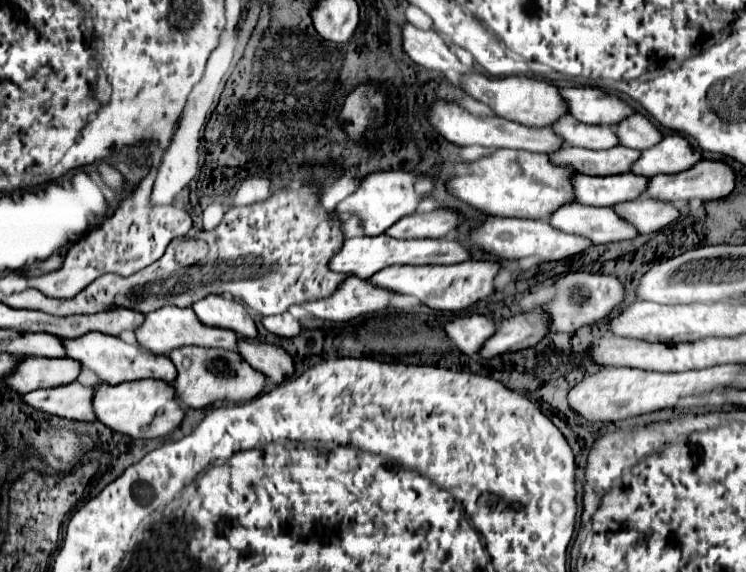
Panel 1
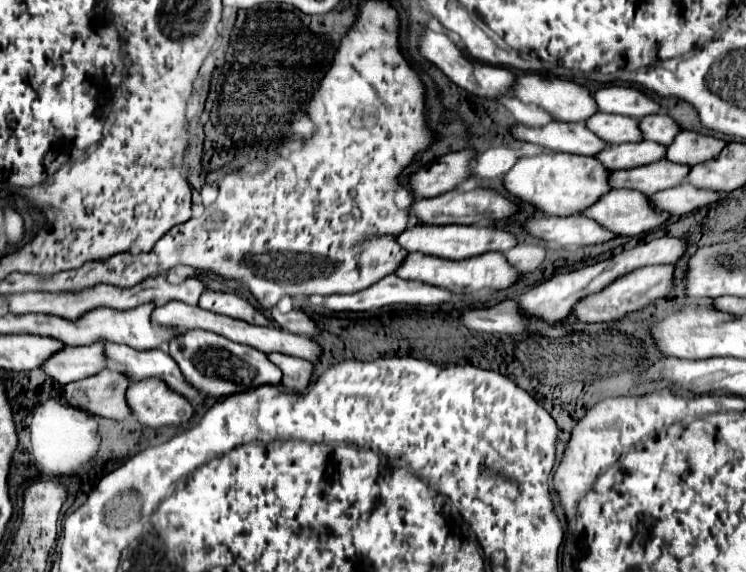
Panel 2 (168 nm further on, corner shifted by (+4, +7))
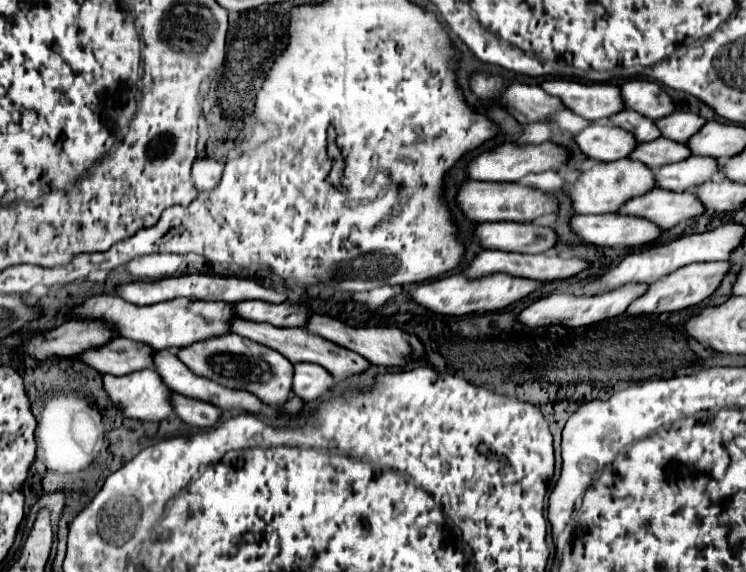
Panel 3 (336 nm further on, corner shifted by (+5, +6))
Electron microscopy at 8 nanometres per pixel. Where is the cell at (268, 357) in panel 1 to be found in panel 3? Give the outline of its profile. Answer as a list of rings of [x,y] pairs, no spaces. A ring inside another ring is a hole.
[[[294,363],[294,381],[292,381],[292,395],[314,401],[320,395],[324,395],[332,385],[334,379],[330,373],[326,373],[320,365],[314,363]]]

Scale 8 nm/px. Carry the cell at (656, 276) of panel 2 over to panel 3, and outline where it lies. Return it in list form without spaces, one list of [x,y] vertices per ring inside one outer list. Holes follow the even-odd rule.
[[[720,261],[720,263],[692,263],[692,265],[684,265],[676,271],[672,271],[670,275],[654,281],[648,285],[646,293],[640,295],[638,299],[634,299],[628,309],[626,315],[640,315],[640,313],[666,313],[666,311],[678,311],[690,305],[696,305],[700,301],[704,301],[706,297],[710,297],[714,293],[714,289],[718,287],[718,283],[722,281],[722,275],[728,271],[728,263]]]

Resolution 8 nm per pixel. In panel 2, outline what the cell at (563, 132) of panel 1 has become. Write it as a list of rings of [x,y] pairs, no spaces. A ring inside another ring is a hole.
[[[595,114],[585,122],[599,138],[607,140],[609,144],[623,144],[623,142],[639,142],[643,140],[643,132],[639,130],[639,120],[629,116],[617,114]]]

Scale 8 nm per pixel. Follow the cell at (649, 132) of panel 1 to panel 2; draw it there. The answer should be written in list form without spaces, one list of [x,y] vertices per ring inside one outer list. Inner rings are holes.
[[[667,114],[645,116],[639,122],[641,122],[641,132],[647,140],[653,140],[653,142],[659,142],[665,146],[669,146],[675,140],[675,136],[681,132],[677,122]]]

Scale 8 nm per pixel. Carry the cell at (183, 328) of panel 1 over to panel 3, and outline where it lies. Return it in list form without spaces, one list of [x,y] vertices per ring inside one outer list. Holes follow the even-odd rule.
[[[236,317],[236,319],[232,319],[228,323],[228,329],[230,329],[230,333],[240,333],[240,337],[246,337],[246,339],[250,339],[254,343],[260,343],[260,345],[266,345],[270,349],[276,349],[280,355],[288,357],[288,361],[292,361],[292,363],[302,363],[304,361],[304,363],[322,365],[336,379],[344,379],[344,377],[362,373],[370,365],[358,353],[342,349],[340,345],[334,345],[332,341],[324,341],[324,337],[316,337],[316,335],[308,333],[306,329],[302,329],[302,327],[280,329],[280,327],[274,327],[274,325],[268,325],[268,323],[254,323],[254,321],[246,321],[246,319],[238,319]]]

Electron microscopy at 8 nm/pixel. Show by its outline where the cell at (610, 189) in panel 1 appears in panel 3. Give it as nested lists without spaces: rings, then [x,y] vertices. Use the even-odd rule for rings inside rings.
[[[688,157],[678,163],[660,167],[654,173],[656,187],[668,191],[686,191],[692,189],[716,175],[718,161],[712,157]]]

